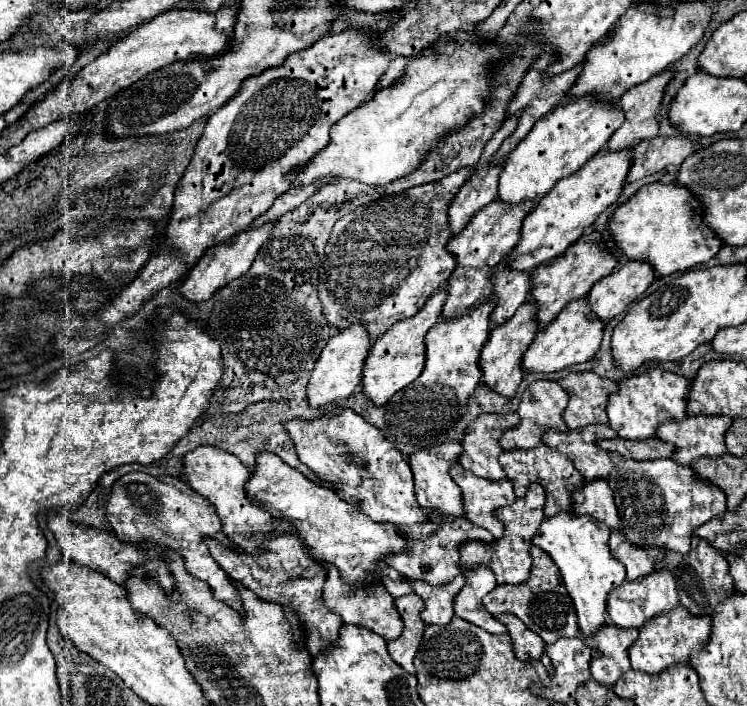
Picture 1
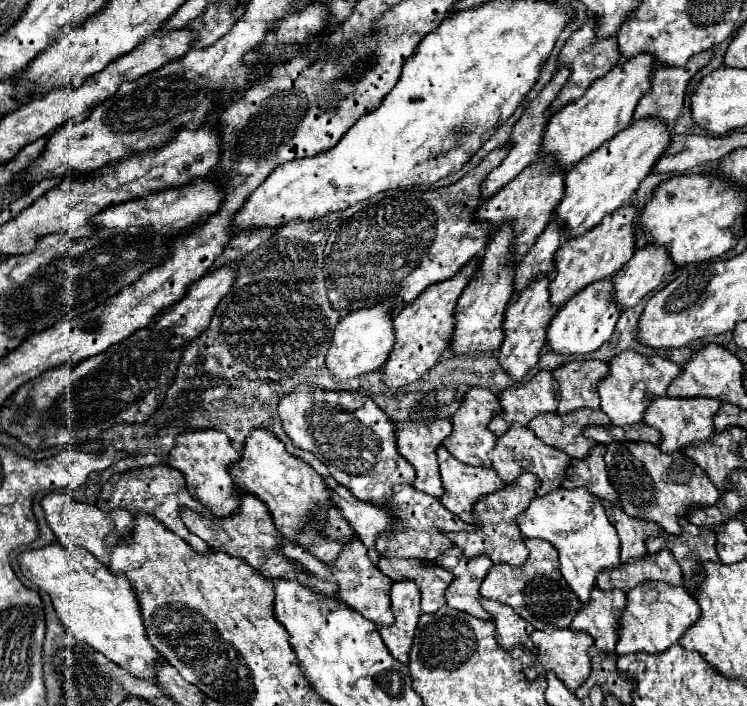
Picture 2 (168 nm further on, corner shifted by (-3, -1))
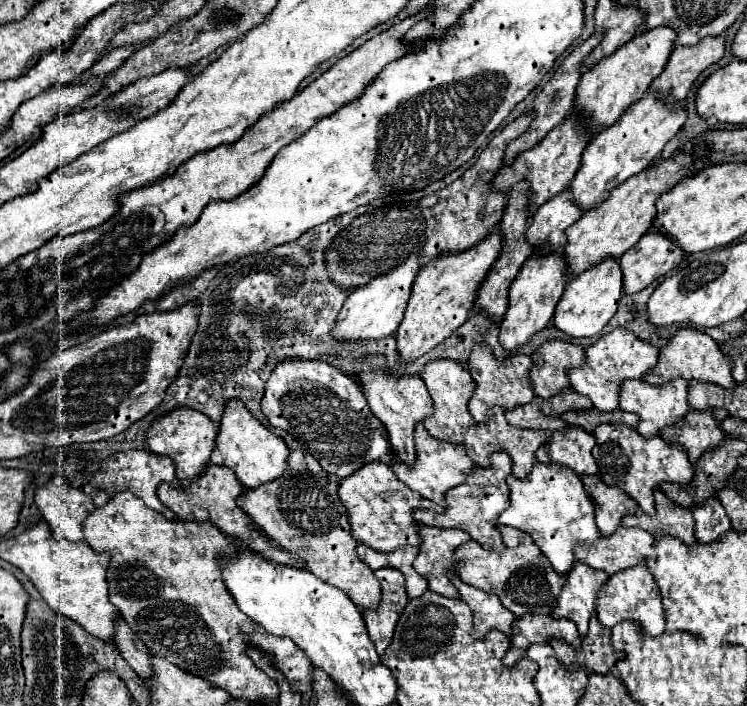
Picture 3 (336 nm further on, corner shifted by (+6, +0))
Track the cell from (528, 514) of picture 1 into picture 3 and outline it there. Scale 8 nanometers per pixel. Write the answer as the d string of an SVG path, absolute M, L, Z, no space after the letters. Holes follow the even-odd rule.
M495 453L491 457L491 467L477 467L471 471L467 483L453 487L445 499L449 507L443 513L435 513L431 509L417 509L413 519L421 525L431 525L431 527L441 527L441 529L461 529L471 535L473 541L477 541L485 549L493 551L503 551L503 539L497 529L497 517L509 507L509 487L507 487L507 477L511 475L511 465L513 461L509 459L507 453Z

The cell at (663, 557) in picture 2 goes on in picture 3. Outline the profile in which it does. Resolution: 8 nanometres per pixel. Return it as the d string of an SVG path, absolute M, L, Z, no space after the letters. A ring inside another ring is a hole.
M619 527L611 537L601 537L591 545L575 547L579 563L615 575L623 569L645 563L653 549L653 535L639 527Z

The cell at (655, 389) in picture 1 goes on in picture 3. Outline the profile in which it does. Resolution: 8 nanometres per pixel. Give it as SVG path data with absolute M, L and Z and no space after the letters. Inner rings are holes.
M619 327L611 333L603 335L597 343L585 349L587 361L579 369L569 371L569 381L573 391L589 397L599 411L615 411L619 409L619 389L625 379L643 379L649 369L653 369L659 361L659 349L637 339L631 331Z

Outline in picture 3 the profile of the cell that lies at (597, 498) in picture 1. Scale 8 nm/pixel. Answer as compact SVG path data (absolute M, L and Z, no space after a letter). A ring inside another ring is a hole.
M581 427L551 433L549 443L537 451L537 459L559 467L569 467L577 475L597 475L597 465L591 455L595 437Z

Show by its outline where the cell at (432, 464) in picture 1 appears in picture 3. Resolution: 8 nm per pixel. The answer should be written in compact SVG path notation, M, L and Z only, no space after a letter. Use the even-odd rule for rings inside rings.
M375 355L375 357L367 357L365 363L363 363L363 373L359 377L361 381L361 387L363 387L363 393L369 401L369 407L373 411L373 415L385 425L387 429L387 435L389 435L389 443L393 447L393 451L397 453L397 457L413 467L413 461L415 461L415 439L413 439L413 433L415 433L415 425L419 421L425 421L429 415L433 415L433 401L427 393L427 387L425 383L419 379L419 377L393 377L393 375L385 375L383 373L383 363L385 361L381 355Z

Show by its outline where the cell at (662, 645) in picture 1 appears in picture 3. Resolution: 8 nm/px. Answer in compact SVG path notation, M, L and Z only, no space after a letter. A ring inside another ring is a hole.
M637 565L609 577L607 585L597 597L597 619L607 629L615 627L615 623L621 621L635 621L641 627L641 633L649 637L659 637L665 631L665 611L661 595L657 591L653 575L649 575L649 569L645 565Z

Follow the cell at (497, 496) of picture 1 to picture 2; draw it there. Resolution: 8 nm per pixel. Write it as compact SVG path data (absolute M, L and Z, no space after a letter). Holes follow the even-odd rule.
M442 444L436 448L436 454L444 486L440 502L464 522L474 524L474 500L478 500L478 496L504 488L504 482L498 478L494 468L474 468L470 464L464 464L456 460Z

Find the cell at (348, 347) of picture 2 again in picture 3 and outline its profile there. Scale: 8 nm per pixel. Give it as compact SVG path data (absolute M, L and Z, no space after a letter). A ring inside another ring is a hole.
M413 253L413 255L409 255L409 259L405 263L401 263L393 271L389 271L387 275L381 275L381 277L373 279L371 283L367 283L365 287L355 289L347 297L347 301L341 309L341 315L337 315L337 323L333 325L333 331L331 331L333 339L345 341L345 343L355 343L355 341L379 341L379 339L391 337L403 319L403 311L405 311L405 305L409 299L411 285L419 271L419 265L421 265L421 261L419 261L417 253Z

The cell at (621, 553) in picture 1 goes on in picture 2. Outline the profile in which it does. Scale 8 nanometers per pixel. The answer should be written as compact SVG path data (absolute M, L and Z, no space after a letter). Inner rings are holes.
M610 502L606 504L606 508L608 508L608 518L620 536L620 560L626 562L630 558L644 556L646 552L644 540L660 532L658 524L654 524L652 520L640 520L628 516L618 502Z

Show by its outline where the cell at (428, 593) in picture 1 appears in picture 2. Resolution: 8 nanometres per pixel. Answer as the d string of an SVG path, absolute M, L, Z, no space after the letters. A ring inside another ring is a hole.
M380 558L378 568L390 580L414 580L422 594L422 612L436 612L444 606L444 590L454 578L450 572L438 564L424 560L404 560L404 558Z

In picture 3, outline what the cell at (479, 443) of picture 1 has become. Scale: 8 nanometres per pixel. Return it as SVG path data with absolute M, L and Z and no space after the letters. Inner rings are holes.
M437 359L437 361L431 361L425 365L423 373L421 373L421 379L425 381L427 385L427 391L435 403L435 413L433 417L425 419L423 425L425 429L429 431L431 437L435 439L441 439L441 441L447 441L447 443L457 443L457 445L463 445L463 433L475 425L475 421L471 419L469 415L469 399L475 391L475 383L469 375L469 371L451 361L451 359Z

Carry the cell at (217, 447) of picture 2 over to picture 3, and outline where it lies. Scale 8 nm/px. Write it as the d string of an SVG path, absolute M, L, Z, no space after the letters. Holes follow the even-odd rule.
M179 407L175 411L171 411L169 415L163 415L161 419L153 421L149 431L147 431L147 445L153 453L157 455L167 455L173 459L175 467L177 467L177 479L183 483L193 483L193 479L201 477L205 467L209 465L209 457L213 453L215 447L215 439L217 439L217 431L219 427L207 419L207 415L195 411L195 409L187 409L187 407Z

